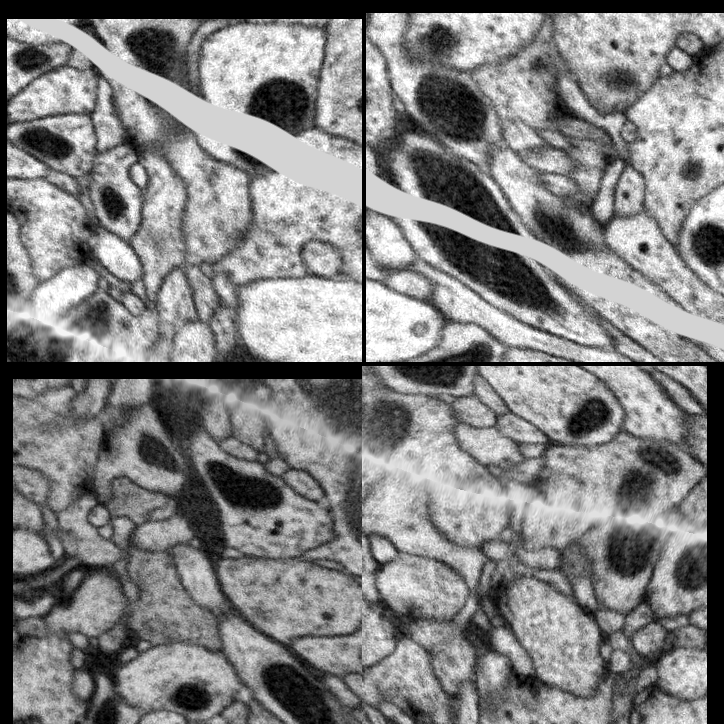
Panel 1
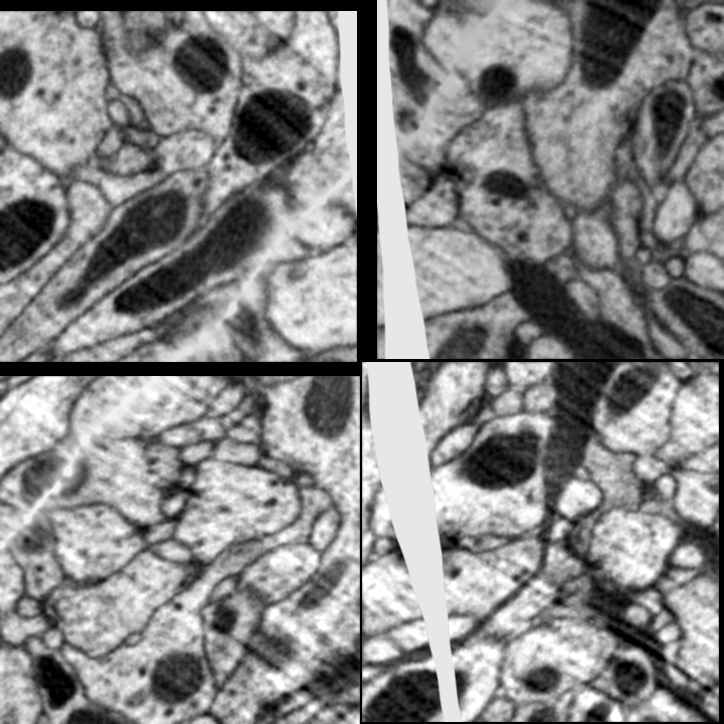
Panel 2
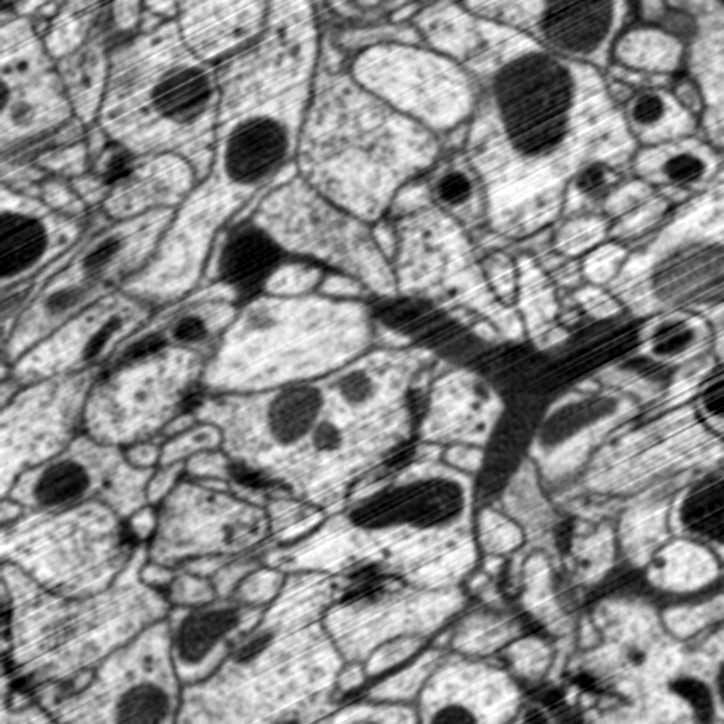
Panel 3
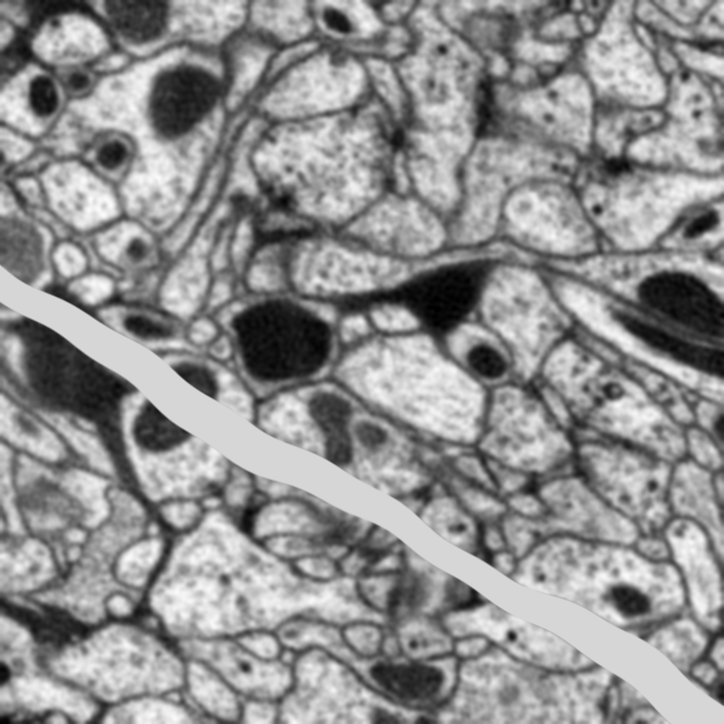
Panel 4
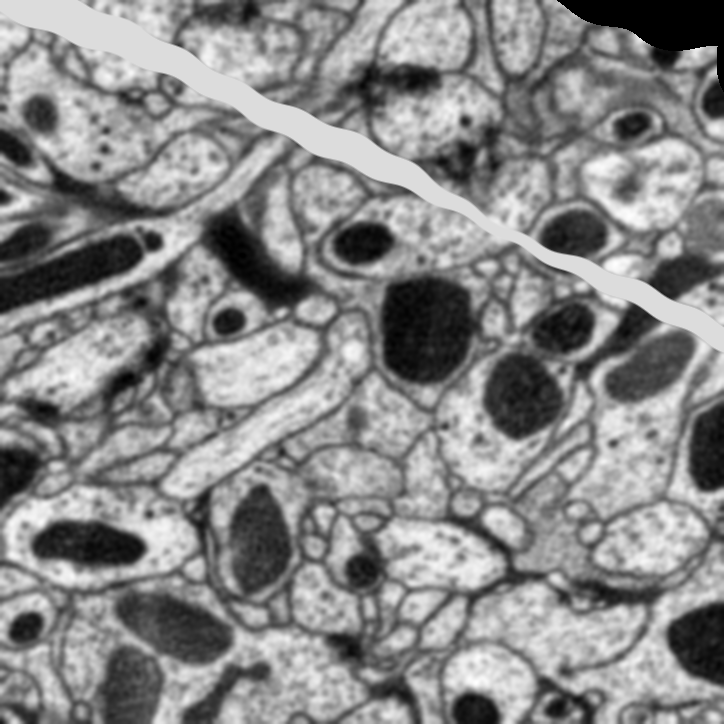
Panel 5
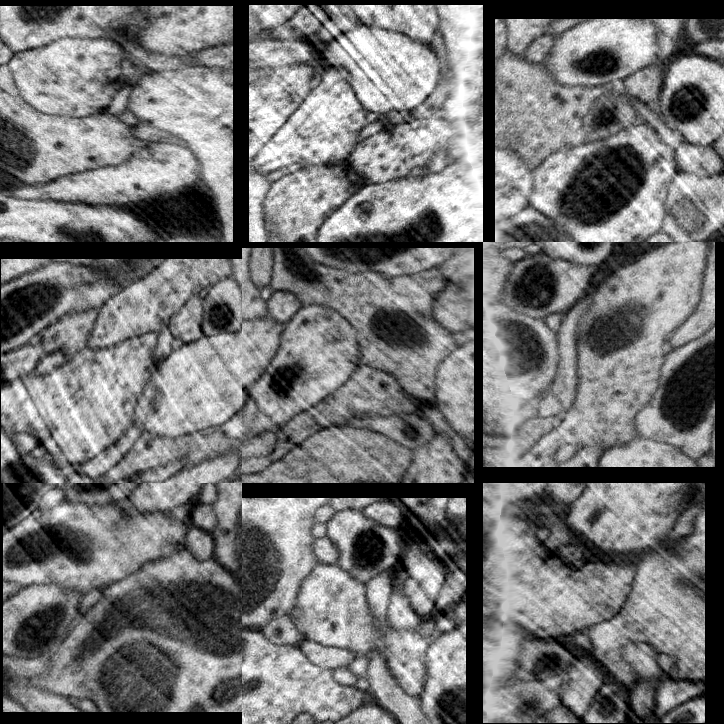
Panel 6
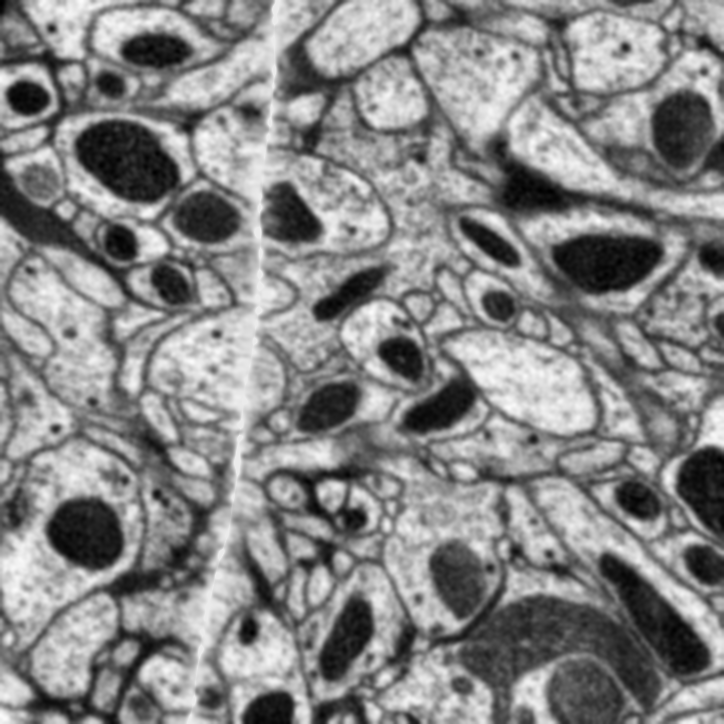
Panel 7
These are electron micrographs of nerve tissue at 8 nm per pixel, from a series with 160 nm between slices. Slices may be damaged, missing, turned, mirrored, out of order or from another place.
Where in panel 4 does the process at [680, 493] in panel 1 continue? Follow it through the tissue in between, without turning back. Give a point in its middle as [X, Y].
[573, 510]

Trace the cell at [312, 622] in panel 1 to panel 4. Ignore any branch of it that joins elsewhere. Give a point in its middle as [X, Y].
[254, 679]

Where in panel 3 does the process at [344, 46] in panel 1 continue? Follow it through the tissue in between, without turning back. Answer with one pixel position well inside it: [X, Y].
[354, 150]

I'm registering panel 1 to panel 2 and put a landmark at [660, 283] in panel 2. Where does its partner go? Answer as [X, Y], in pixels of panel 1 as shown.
[119, 299]

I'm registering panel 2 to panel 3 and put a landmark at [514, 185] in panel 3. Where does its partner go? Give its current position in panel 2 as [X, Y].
[590, 114]

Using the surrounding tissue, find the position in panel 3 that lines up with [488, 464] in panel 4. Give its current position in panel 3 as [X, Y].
[173, 423]

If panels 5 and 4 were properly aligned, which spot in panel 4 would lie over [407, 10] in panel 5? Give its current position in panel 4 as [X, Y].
[360, 54]

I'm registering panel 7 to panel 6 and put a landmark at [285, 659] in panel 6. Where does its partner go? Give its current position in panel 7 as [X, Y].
[427, 665]

